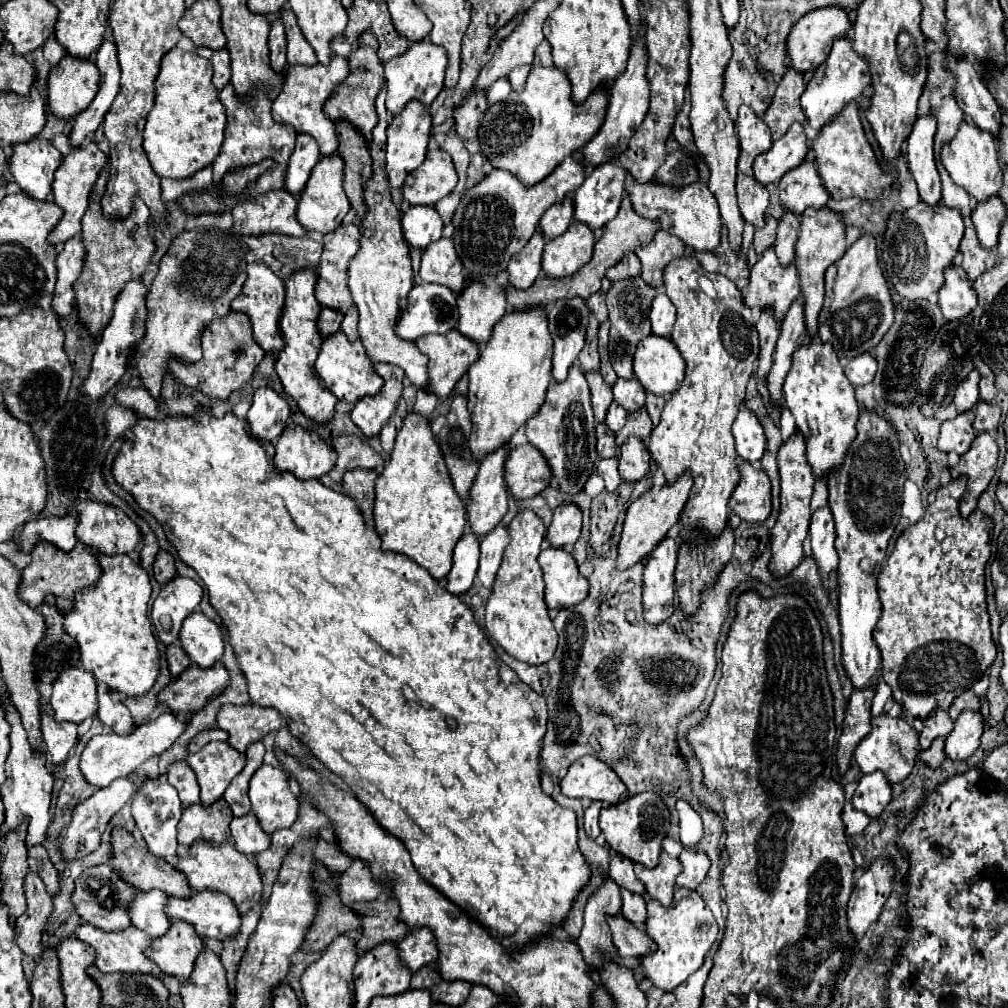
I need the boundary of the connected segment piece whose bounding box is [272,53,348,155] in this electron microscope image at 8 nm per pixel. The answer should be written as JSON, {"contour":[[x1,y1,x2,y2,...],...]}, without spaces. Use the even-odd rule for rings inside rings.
{"contour":[[332,53,328,65,322,65,322,63,316,63,316,65,288,65,286,71,284,71,284,85,280,89,280,95,272,103,272,117,278,119,280,123,292,125,296,129,296,133,312,135,318,141,322,155,336,153,334,121,330,121,324,115,322,105,328,99,328,95,332,95,332,91,336,87,340,87,340,83,344,81,344,75,348,75,348,61,340,55,336,55,336,53]]}

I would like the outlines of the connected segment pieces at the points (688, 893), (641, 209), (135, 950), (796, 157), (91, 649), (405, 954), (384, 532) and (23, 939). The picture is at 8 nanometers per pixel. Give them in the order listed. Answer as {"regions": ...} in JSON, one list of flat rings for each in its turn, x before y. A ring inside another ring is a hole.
{"regions":[[[676,887,674,899,668,907,664,907,656,899,648,899,646,909,648,909,646,929,648,929,648,935,656,941,658,951,640,959,642,973,644,977,652,981,652,985,660,987,662,991,672,991,682,981,686,981,696,969,702,967,708,949,716,941,718,925,716,925,712,911,702,901,702,897,696,891,686,889,686,887]],[[628,175,626,177,626,193,632,201,632,209,638,215,658,221,662,231,676,235,686,245,694,247,698,253,714,251,720,245,722,219,720,219,716,197,710,193,706,183,696,181,696,183,682,187,682,189,674,189,668,185,660,185,654,179,646,181,646,183,638,183,636,179,632,179,632,175]],[[88,923,76,927,74,937,84,941,86,945,96,949,96,961,94,965,102,971,102,973,150,973,156,977,162,977,162,971,150,963,150,959,144,955,144,949,150,943,150,935,144,935,144,931,136,929,136,927,126,927,122,931,100,931]],[[792,123,788,133,774,141,766,153,754,159,754,177,762,185,778,183,790,169,798,167,808,153,804,125]],[[98,553,102,575,98,583,78,589,74,607,64,615,64,633,76,639,80,661,86,671,92,671,96,681,106,683,128,697,144,695,158,677,158,649,148,619,150,579,132,555]],[[428,929,410,931,402,941,396,943,400,963,404,963,412,973,416,973,424,965,436,963,436,939]],[[408,413,404,417,402,427,396,435,396,445,392,449,390,461,378,475,374,491,374,523,376,533,382,541,382,549,398,551,410,557,420,567,424,567,436,581,448,575,446,591,452,595,464,595,472,587,476,577,476,567,480,559,478,539,472,533,464,535,464,501,454,491,442,451,436,445,430,423,424,415],[448,567,452,567,450,573]],[[32,871,24,877,24,895,28,907,14,923,16,941,26,955,40,959,44,951,44,945,40,943,40,935,44,931,44,923,48,915,52,913,52,897,46,893,42,879]]]}

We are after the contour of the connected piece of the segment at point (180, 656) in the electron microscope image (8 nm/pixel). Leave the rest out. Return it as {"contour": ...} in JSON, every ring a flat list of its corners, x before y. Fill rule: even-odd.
{"contour":[[172,643,166,649,166,661,168,661,168,669,170,669,170,675,172,677,178,677,190,665,188,663,188,657,184,655,182,647,178,647,178,643]]}

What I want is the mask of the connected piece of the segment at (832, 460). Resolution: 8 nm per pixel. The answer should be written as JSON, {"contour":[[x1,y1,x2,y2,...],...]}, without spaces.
{"contour":[[812,339,792,357,792,369,784,383,784,401,796,419,796,429,806,439,806,457,816,479,828,477,832,467,844,463,850,443,856,439,856,421,860,415,854,387,848,383,842,363,830,343]]}

